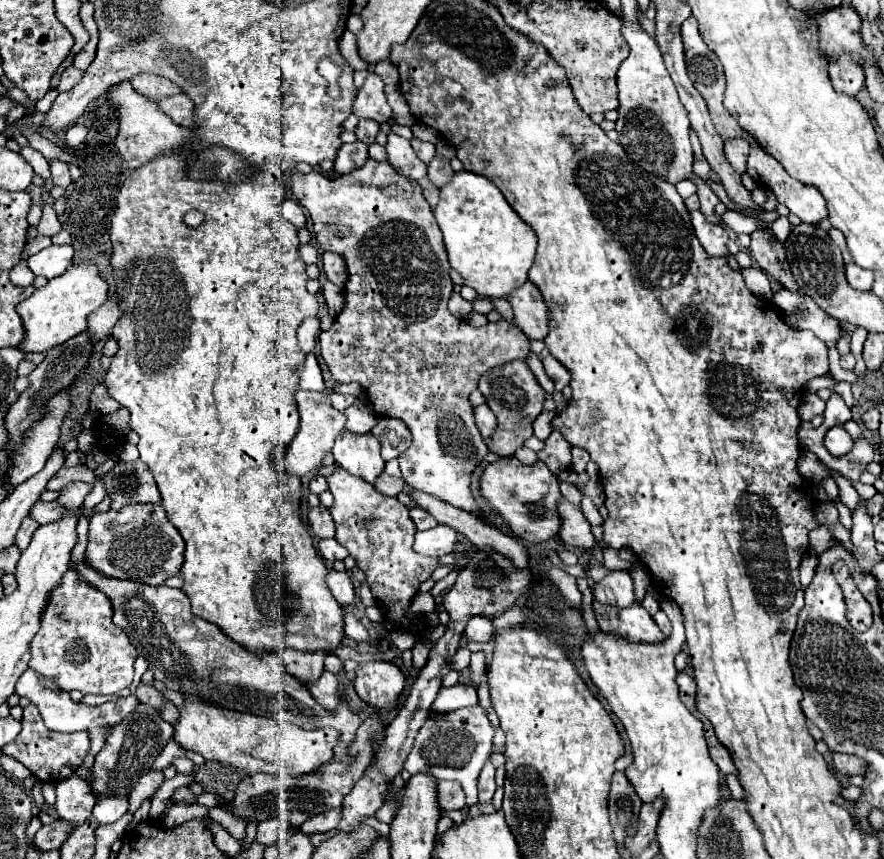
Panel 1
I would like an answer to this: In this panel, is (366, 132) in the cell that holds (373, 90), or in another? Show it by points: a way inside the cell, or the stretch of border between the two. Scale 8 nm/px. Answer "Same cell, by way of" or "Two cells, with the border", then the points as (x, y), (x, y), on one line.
Two cells, with the border (359, 119), (370, 119), (371, 121), (374, 120), (374, 122), (377, 122), (380, 125)

